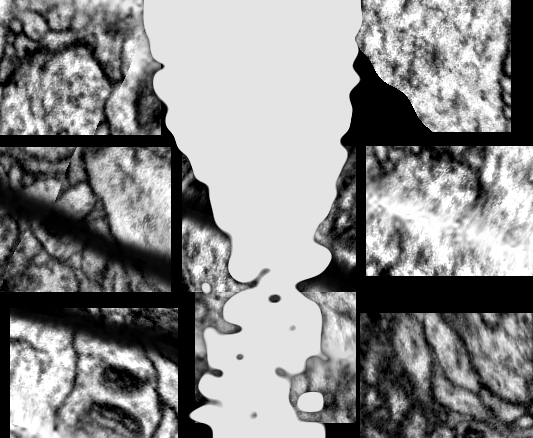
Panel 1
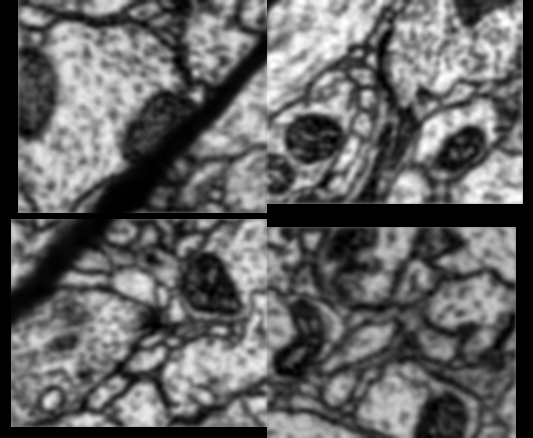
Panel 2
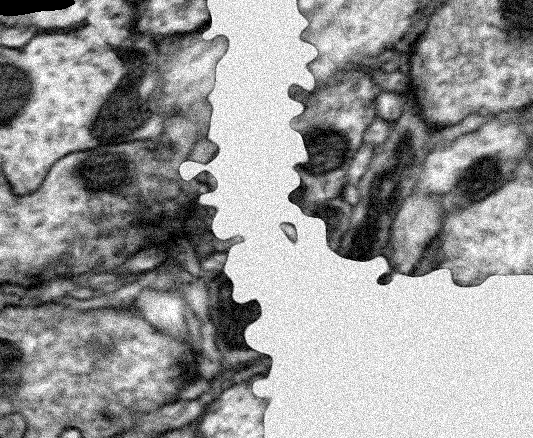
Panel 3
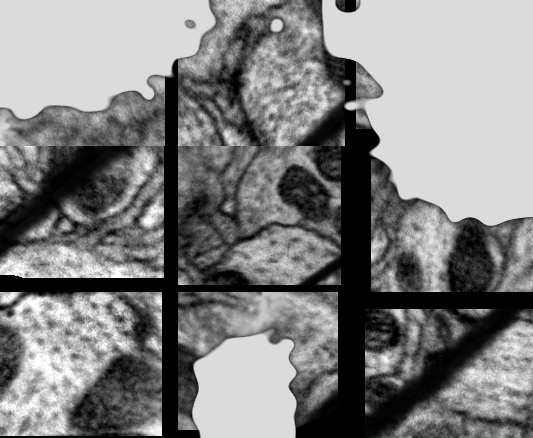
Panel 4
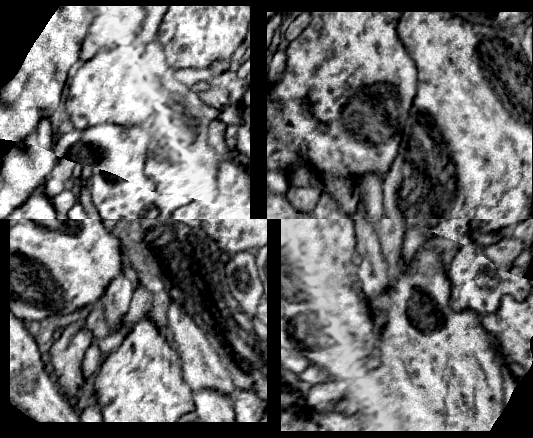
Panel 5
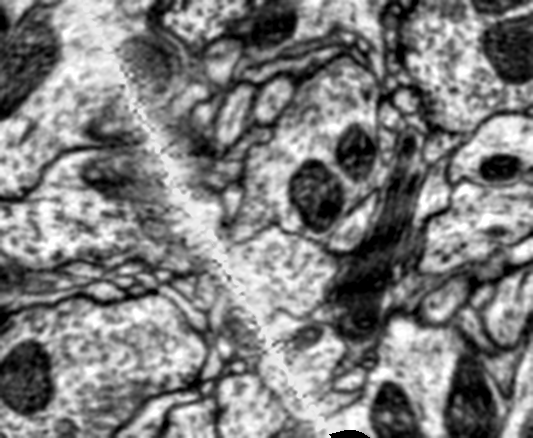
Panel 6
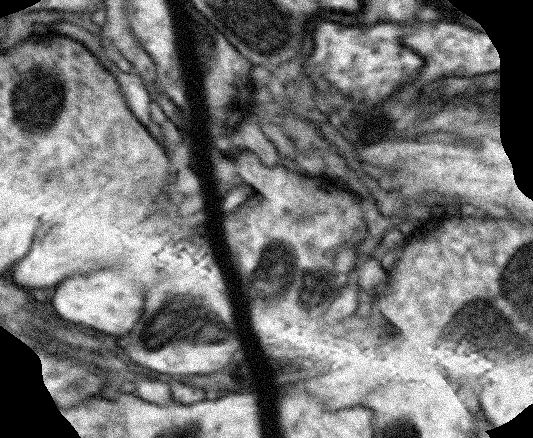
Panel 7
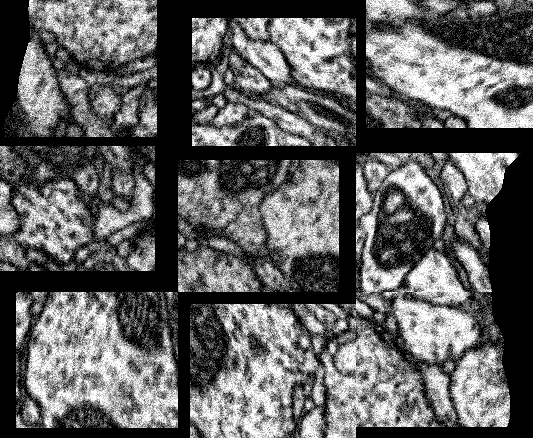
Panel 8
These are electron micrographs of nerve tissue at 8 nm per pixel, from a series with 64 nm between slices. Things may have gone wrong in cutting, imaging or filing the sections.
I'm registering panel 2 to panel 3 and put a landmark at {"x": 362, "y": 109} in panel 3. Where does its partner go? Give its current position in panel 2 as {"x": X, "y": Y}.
{"x": 345, "y": 101}

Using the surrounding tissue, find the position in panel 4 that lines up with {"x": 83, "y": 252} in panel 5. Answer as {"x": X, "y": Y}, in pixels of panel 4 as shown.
{"x": 422, "y": 233}

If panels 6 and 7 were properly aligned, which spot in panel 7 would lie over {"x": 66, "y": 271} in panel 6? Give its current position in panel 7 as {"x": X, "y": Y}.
{"x": 135, "y": 57}

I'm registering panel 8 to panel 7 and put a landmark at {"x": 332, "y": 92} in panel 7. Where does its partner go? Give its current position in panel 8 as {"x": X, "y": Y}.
{"x": 83, "y": 209}

